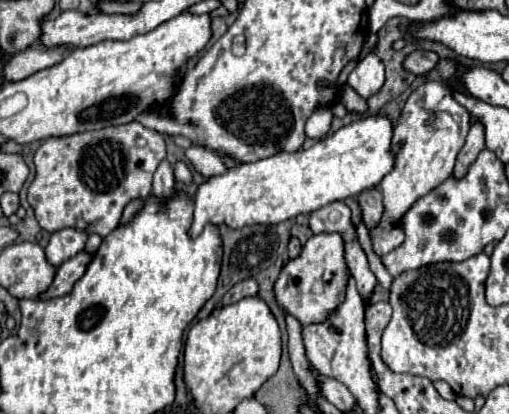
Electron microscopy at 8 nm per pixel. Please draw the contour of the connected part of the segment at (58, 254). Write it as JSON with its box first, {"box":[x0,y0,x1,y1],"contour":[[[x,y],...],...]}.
{"box":[45,228,87,266],"contour":[[[63,228],[63,230],[57,230],[51,234],[45,254],[53,266],[61,266],[65,260],[69,260],[77,252],[81,252],[85,248],[85,244],[87,244],[87,234],[83,230]]]}

